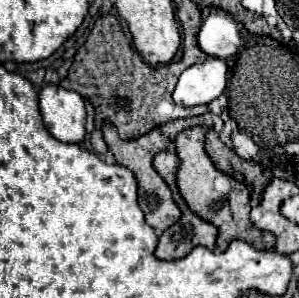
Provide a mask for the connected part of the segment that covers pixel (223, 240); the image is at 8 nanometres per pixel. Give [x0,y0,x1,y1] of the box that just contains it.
[174,127,268,251]

